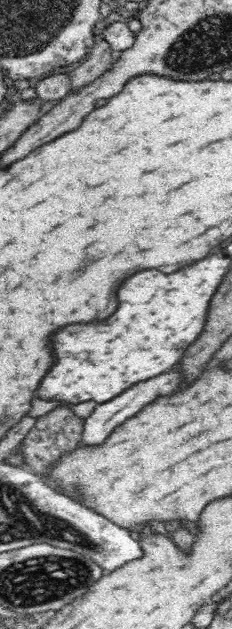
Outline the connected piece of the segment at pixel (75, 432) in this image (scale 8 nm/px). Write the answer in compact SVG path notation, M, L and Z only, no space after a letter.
M65 404L58 405L50 412L36 418L34 427L26 434L24 439L19 443L19 451L23 455L26 465L39 476L44 476L50 465L54 465L64 453L74 451L82 439L82 429L84 418L78 417L72 409Z

